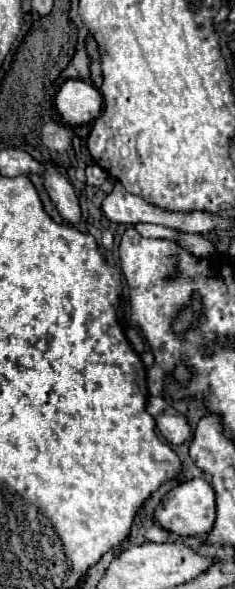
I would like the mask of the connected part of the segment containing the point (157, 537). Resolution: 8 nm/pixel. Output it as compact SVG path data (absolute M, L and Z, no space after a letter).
M151 525L151 527L145 531L145 541L149 541L149 543L163 543L163 541L167 541L167 539L169 539L169 533L163 531L163 529L157 527L157 525Z

